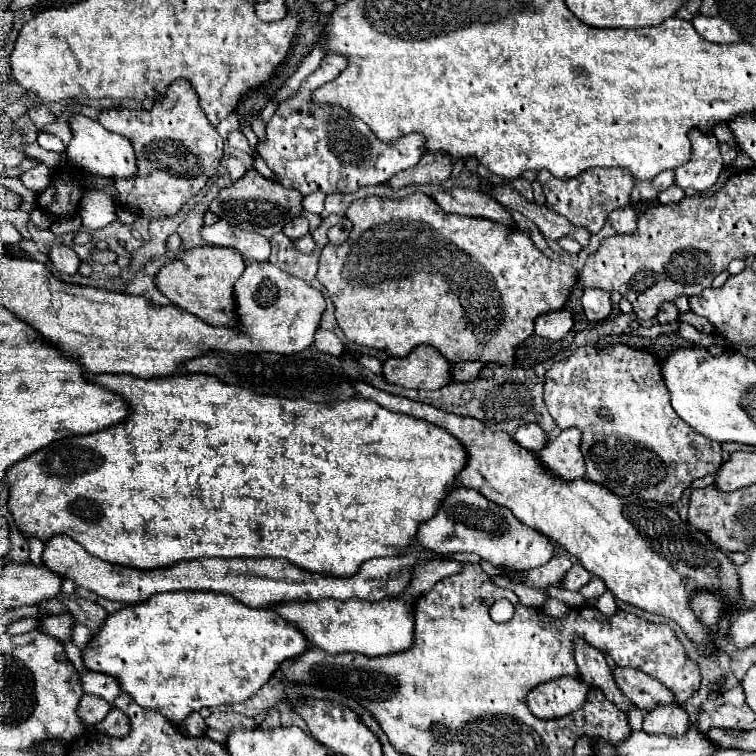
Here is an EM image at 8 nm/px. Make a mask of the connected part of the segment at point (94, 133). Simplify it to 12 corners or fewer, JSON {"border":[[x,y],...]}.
{"border":[[72,114],[70,164],[94,176],[136,174],[126,138]]}

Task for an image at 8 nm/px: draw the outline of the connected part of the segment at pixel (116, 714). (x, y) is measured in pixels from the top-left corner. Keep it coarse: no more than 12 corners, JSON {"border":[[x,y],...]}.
{"border":[[114,708],[96,724],[108,736],[126,736],[130,718]]}

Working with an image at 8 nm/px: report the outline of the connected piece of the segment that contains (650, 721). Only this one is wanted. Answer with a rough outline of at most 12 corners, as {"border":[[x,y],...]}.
{"border":[[682,706],[644,714],[648,734],[684,734],[690,720]]}

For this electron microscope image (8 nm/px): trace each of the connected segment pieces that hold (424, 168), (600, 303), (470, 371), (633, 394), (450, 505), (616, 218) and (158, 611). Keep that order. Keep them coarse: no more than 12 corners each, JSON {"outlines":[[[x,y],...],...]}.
{"outlines":[[[426,152],[414,168],[390,180],[394,188],[450,178],[446,152]],[[584,288],[582,308],[590,322],[612,312],[610,294]],[[458,362],[452,368],[454,380],[476,380],[482,362]],[[586,344],[544,404],[588,480],[676,504],[720,468],[654,354]],[[462,486],[420,524],[420,546],[512,570],[556,544]],[[630,206],[612,210],[608,222],[620,234],[636,230],[636,212]],[[222,592],[110,614],[84,650],[178,726],[248,700],[306,636]]]}

